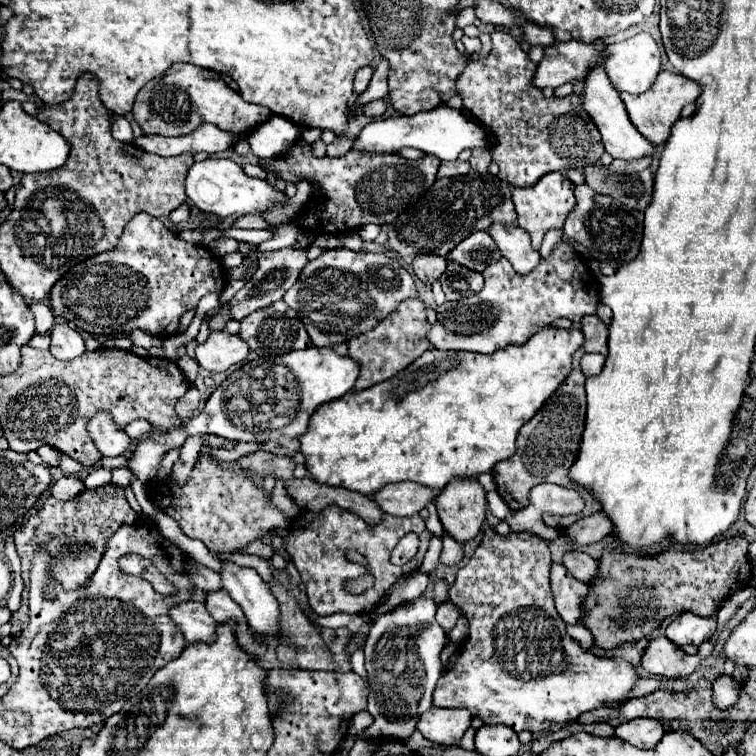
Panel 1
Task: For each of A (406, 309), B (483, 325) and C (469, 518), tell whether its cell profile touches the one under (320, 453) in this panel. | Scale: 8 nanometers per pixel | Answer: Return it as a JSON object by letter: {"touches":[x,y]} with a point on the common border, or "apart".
{"A":{"touches":[392,376]},"B":{"touches":[494,350]},"C":{"touches":[456,478]}}

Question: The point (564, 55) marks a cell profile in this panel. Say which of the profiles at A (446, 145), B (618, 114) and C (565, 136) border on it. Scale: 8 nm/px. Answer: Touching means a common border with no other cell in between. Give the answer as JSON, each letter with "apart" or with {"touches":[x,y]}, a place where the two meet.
{"A":"apart","B":{"touches":[591,67]},"C":{"touches":[532,78]}}

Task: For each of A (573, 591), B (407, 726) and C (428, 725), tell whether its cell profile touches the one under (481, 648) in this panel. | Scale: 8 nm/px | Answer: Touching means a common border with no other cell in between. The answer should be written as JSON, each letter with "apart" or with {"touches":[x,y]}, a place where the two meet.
{"A":{"touches":[553,597]},"B":{"touches":[434,688]},"C":{"touches":[454,708]}}

